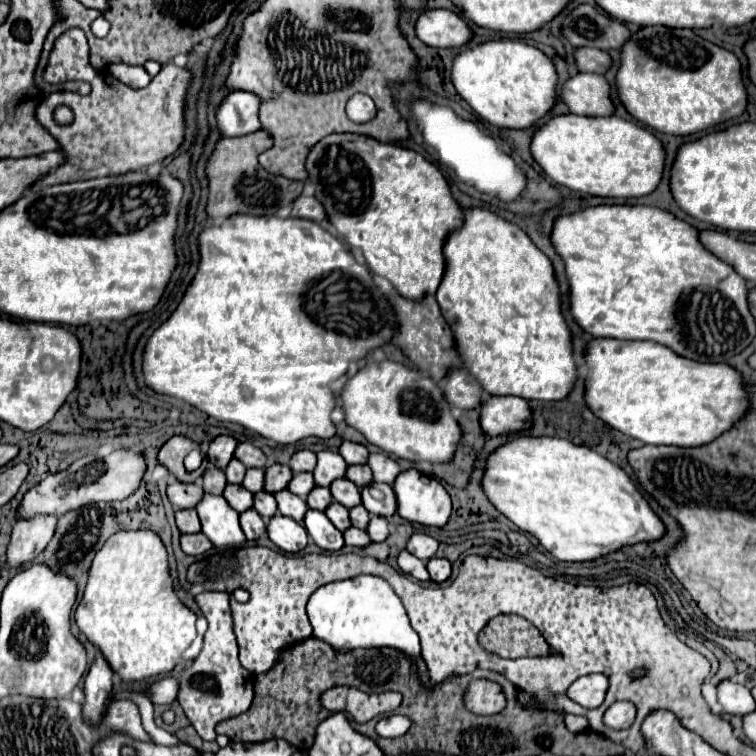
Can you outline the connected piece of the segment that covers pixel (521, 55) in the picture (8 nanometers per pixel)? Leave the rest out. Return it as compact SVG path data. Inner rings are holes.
M493 40L463 50L453 62L451 78L471 108L497 128L531 128L559 100L559 80L553 60L521 40Z

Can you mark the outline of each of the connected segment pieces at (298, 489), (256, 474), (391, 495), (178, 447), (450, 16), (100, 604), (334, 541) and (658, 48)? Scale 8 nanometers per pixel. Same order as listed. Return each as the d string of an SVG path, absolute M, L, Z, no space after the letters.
M301 472L301 474L295 474L293 480L289 482L289 490L301 498L307 498L307 494L315 488L315 480L313 480L313 474L311 472Z
M249 468L243 480L243 486L249 488L249 492L263 492L265 490L265 470Z
M379 484L377 486L381 492L385 492L385 500L375 500L371 496L371 486L365 486L361 490L363 494L363 506L375 514L375 516L385 516L385 518L391 518L393 514L397 514L397 496L395 496L395 490L389 486L389 484Z
M173 436L173 438L161 448L161 452L159 452L159 462L165 464L165 466L169 468L169 472L177 476L177 480L187 480L187 472L185 472L185 468L183 468L183 460L185 460L185 456L187 456L191 450L195 450L195 448L199 448L197 442L185 438L185 436Z
M425 10L417 20L417 36L435 48L461 48L471 42L473 30L451 10Z
M121 530L113 534L107 544L103 544L91 564L89 582L77 606L75 620L79 630L109 660L113 672L129 682L147 682L163 672L173 670L175 660L191 646L197 636L197 616L177 598L165 544L153 530Z
M309 510L305 516L305 528L309 532L309 536L317 542L317 546L321 546L323 550L341 550L345 546L343 540L343 532L339 532L333 522L325 516L325 512L319 510Z
M647 26L647 28L641 28L637 32L633 32L631 40L627 40L627 44L623 46L623 54L621 54L621 62L619 62L619 70L617 70L617 92L619 92L619 98L621 102L625 104L625 108L637 118L641 120L643 124L651 126L653 130L657 132L665 132L665 134L675 134L675 136L689 136L689 134L695 134L695 132L703 132L703 130L709 130L709 128L715 128L717 124L723 124L731 118L737 118L741 116L745 110L747 110L747 90L745 90L745 84L741 84L743 80L743 68L741 68L741 60L727 52L725 48L717 46L717 44L711 44L707 40L703 40L701 36L697 36L693 30L677 30L677 28L665 28L665 26Z

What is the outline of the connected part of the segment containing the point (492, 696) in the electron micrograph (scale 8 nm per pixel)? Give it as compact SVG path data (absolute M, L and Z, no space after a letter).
M479 678L467 686L463 704L473 714L497 714L505 708L505 694L499 684Z

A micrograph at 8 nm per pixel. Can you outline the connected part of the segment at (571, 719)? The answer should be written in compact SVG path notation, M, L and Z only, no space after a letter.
M571 714L565 716L565 724L567 724L567 728L569 728L571 732L583 732L583 730L587 730L587 726L589 726L585 718L581 718L581 716L571 716Z

